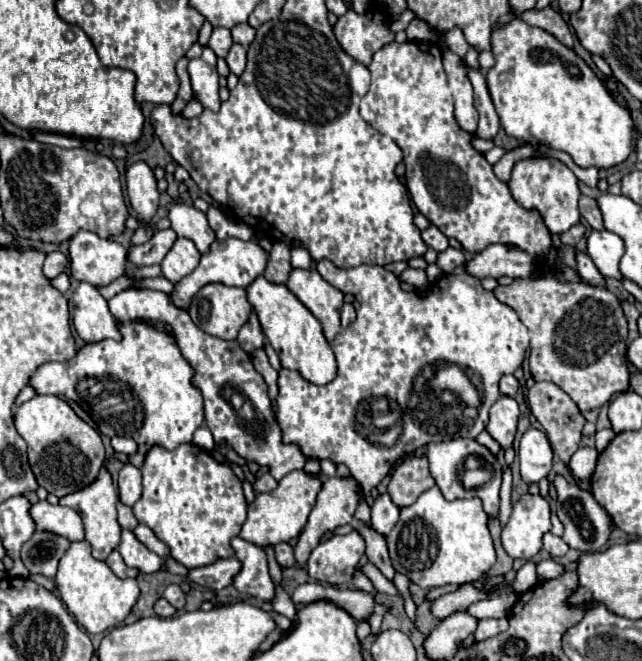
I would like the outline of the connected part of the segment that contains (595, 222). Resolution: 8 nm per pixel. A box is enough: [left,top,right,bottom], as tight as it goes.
[578,195,604,231]

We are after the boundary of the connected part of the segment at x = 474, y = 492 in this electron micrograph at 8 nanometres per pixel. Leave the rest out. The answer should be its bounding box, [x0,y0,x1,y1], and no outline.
[426,437,502,517]

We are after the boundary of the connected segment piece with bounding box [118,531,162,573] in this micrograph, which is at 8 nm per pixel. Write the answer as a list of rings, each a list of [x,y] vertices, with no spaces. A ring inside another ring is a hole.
[[[122,531],[122,539],[118,545],[120,555],[128,567],[136,567],[140,573],[156,573],[162,569],[162,557],[146,549],[132,531]]]

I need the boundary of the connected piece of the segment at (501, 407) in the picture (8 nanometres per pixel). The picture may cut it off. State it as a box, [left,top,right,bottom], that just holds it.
[486,395,518,449]

